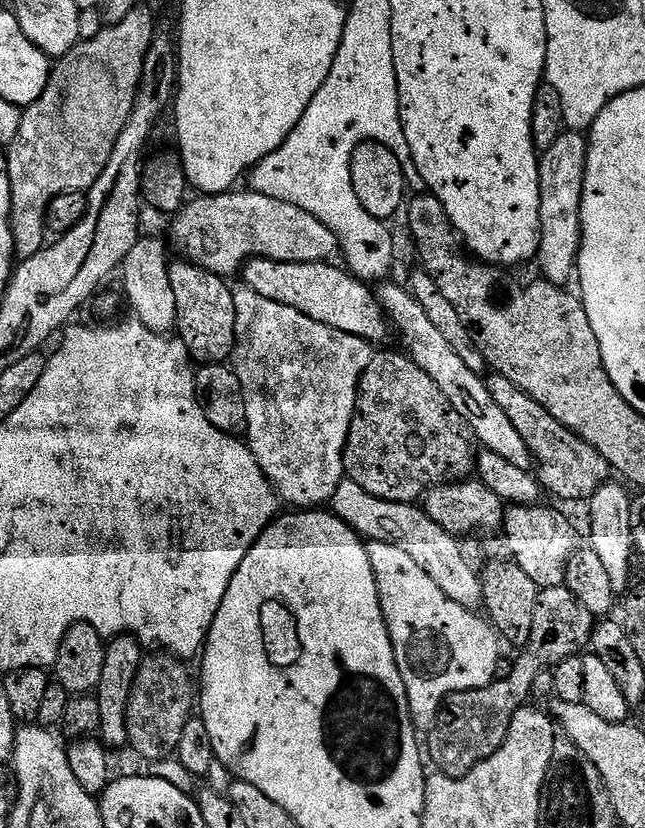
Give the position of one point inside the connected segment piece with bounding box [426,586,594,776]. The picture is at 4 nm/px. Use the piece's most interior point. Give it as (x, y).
(472, 725)

